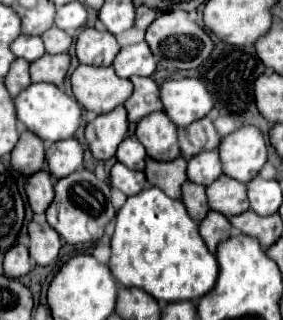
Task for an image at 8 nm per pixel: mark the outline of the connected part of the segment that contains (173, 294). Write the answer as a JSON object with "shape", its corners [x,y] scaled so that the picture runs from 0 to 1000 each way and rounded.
{"shape":[[[527,584],[470,616],[449,616],[449,634],[420,653],[406,678],[392,778],[399,791],[392,791],[385,841],[413,866],[413,878],[435,884],[442,897],[491,897],[527,922],[541,922],[555,941],[647,941],[647,934],[696,941],[753,903],[774,859],[767,809],[717,766],[717,747],[703,734],[703,703],[668,678],[668,666],[654,666],[654,641],[625,622],[590,616],[555,584]]]}

